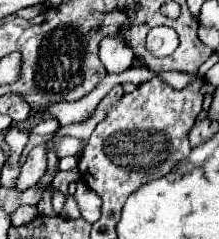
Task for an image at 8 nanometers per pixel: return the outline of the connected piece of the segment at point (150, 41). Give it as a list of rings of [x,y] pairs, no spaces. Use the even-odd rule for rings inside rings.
[[[153,27],[147,35],[147,49],[155,57],[167,57],[177,49],[177,33],[171,27]]]

